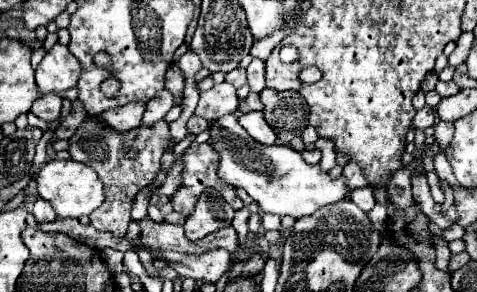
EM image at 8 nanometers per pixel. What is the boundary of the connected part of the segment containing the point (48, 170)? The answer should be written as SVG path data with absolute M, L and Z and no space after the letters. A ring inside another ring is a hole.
M54 159L54 161L46 163L42 167L42 171L38 171L36 183L38 183L38 195L52 203L58 217L80 219L82 215L90 215L94 209L98 209L104 201L104 185L102 185L98 173L94 173L92 167L78 163L78 161Z

